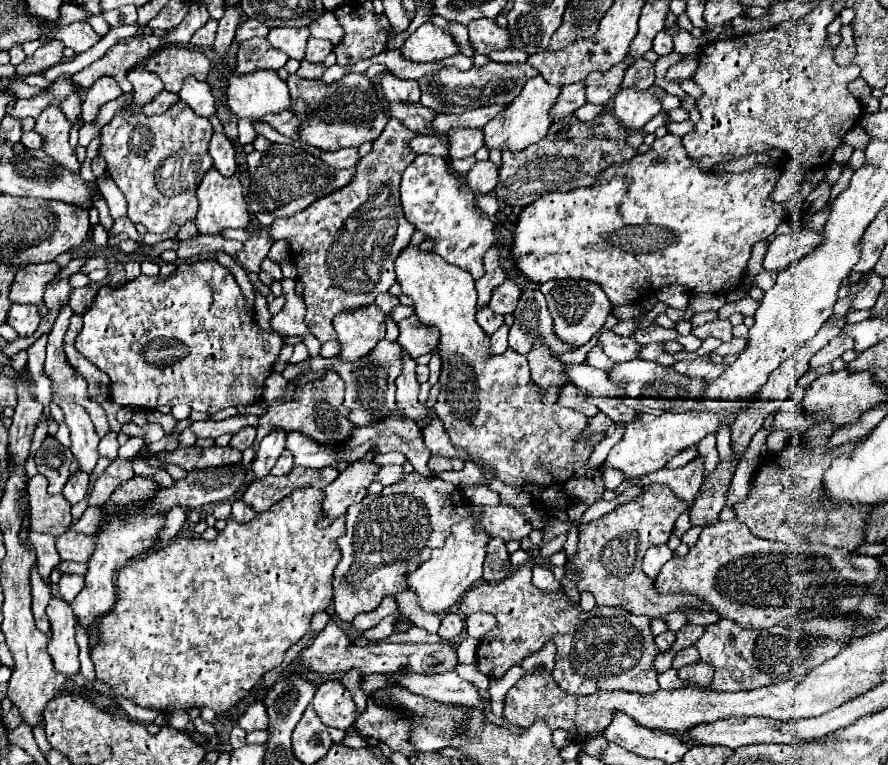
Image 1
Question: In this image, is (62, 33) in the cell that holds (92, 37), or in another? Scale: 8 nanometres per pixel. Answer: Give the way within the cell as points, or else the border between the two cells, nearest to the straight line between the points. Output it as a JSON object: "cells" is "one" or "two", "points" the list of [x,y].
{"cells":"one","points":[[78,40]]}

